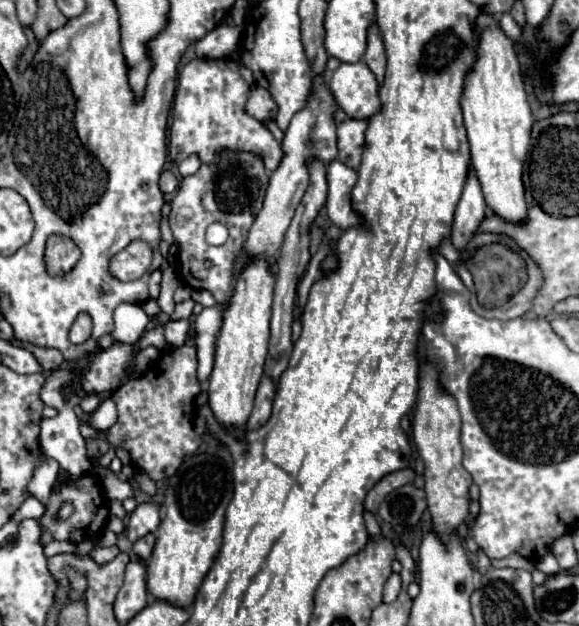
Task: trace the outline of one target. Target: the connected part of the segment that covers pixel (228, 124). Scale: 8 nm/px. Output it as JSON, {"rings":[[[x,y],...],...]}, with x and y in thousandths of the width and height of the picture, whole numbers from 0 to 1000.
{"rings":[[[333,94],[309,117],[309,136],[299,161],[299,196],[292,209],[292,248],[309,264],[326,248],[340,244],[351,260],[364,260],[385,238],[440,241],[472,276],[485,254],[485,228],[468,216],[458,196],[434,190],[420,177],[430,136],[413,117],[413,101],[402,94]]]}

